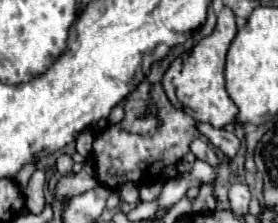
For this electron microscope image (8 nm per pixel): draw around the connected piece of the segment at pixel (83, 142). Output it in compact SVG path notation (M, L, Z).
M90 129L82 131L82 135L76 139L76 149L78 149L78 153L80 153L82 157L88 157L88 155L90 155L90 151L92 151L92 141L94 141L94 135L92 135Z

